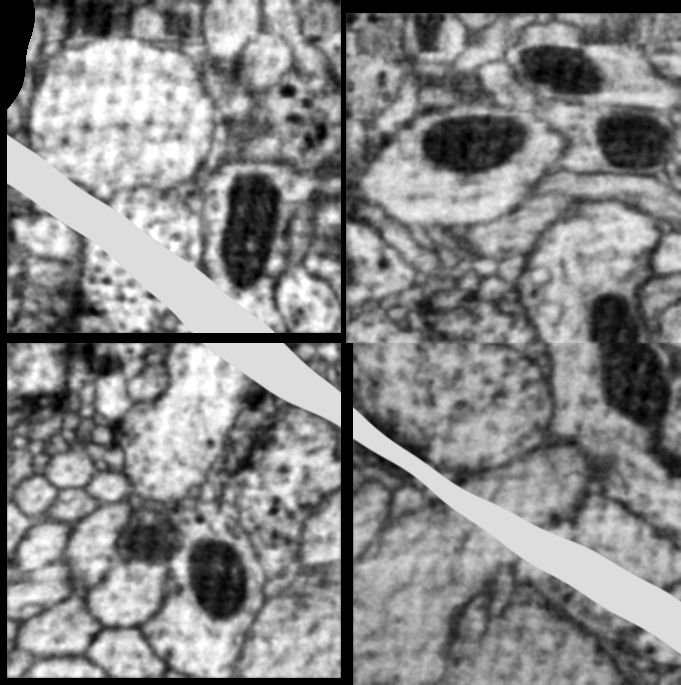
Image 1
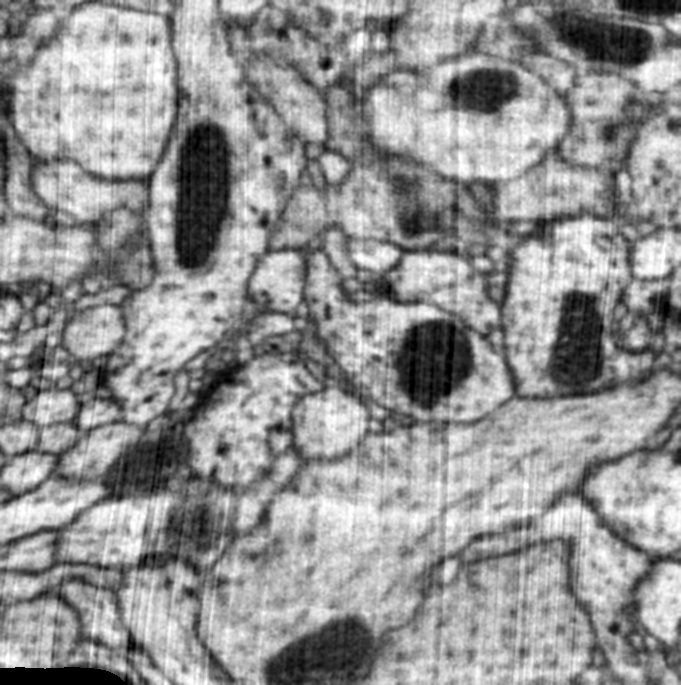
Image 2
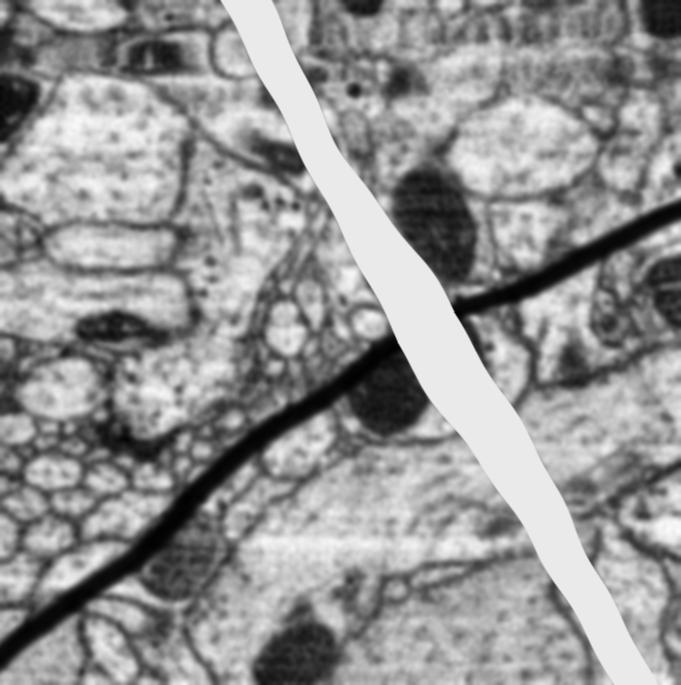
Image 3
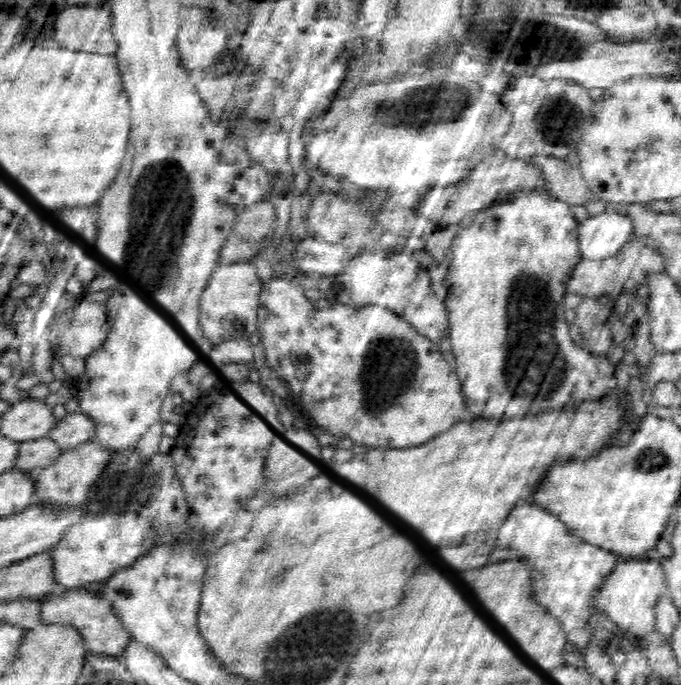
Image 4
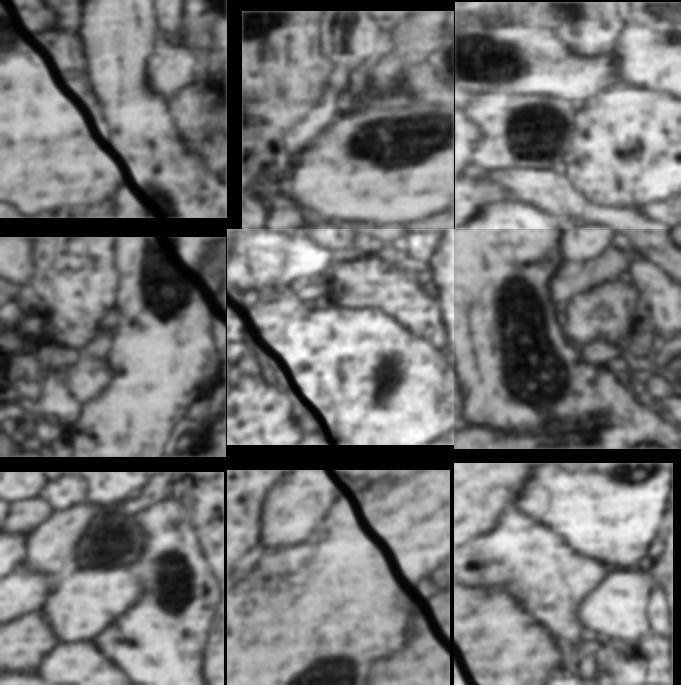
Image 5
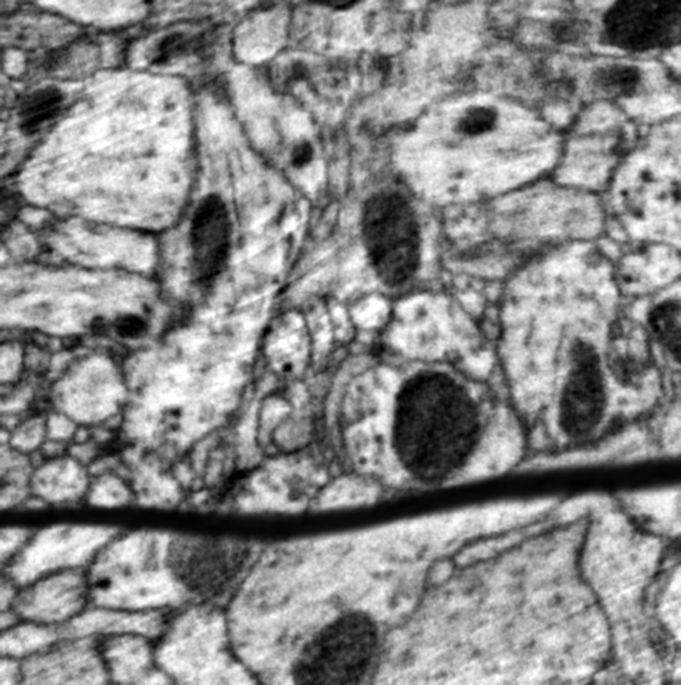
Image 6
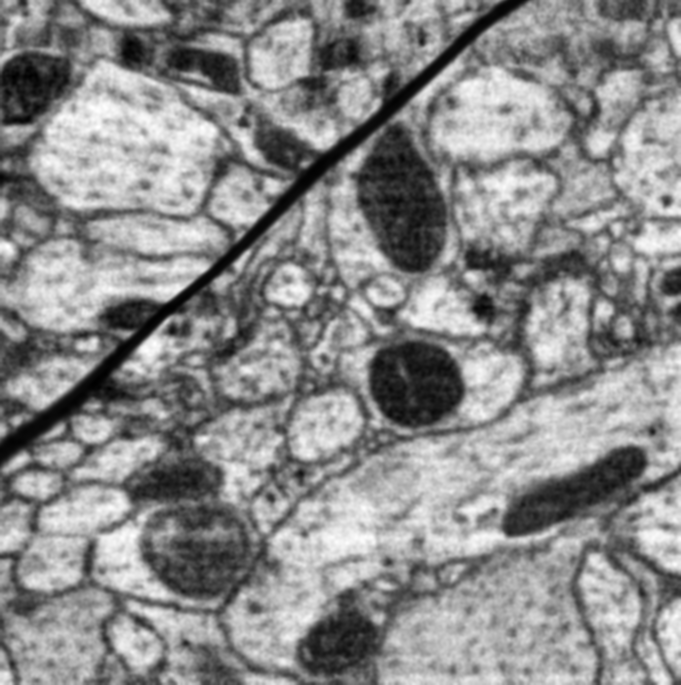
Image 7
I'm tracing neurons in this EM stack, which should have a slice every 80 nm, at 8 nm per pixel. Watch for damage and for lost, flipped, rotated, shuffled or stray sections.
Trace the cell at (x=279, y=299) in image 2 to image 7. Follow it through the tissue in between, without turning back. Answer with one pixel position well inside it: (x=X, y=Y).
(x=293, y=285)

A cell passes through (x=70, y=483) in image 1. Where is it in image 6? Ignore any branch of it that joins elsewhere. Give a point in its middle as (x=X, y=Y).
(x=65, y=479)

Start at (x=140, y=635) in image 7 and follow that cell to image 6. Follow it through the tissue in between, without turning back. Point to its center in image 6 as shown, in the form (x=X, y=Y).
(x=134, y=658)

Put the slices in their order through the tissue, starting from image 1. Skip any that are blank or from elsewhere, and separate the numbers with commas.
1, 5, 4, 2, 6, 3, 7

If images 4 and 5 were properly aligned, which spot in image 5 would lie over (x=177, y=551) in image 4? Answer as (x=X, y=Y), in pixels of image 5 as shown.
(x=185, y=595)

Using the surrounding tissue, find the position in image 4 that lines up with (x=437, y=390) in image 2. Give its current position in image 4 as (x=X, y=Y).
(x=389, y=404)

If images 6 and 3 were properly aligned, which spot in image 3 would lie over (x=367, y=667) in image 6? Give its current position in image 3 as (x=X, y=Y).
(x=323, y=680)

